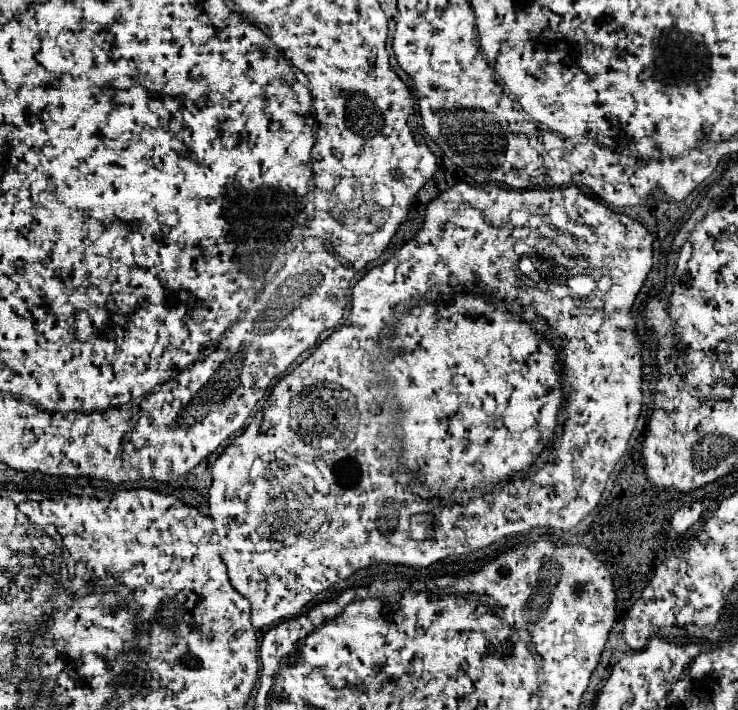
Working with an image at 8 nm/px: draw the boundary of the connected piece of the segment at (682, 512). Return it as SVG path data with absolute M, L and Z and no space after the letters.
M695 502L695 504L689 504L689 506L681 506L675 514L673 514L673 520L671 520L671 526L675 532L683 534L687 528L691 528L701 516L701 504Z

